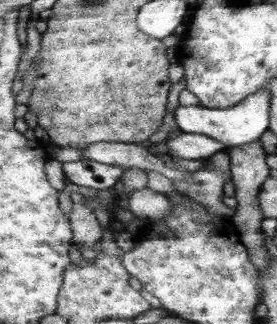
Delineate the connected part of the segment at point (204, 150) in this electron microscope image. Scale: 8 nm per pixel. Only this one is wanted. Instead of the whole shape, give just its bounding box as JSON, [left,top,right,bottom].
[166,133,227,159]

